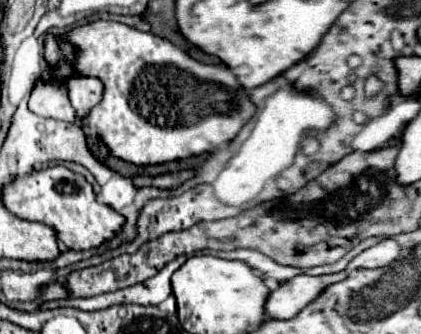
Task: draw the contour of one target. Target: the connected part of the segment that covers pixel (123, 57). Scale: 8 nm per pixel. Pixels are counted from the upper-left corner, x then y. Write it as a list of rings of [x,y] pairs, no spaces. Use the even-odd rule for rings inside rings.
[[[99,19],[69,31],[67,39],[81,51],[77,69],[103,79],[103,101],[85,119],[77,119],[65,91],[57,89],[55,83],[37,83],[29,109],[41,117],[77,121],[97,129],[111,153],[123,161],[155,165],[213,153],[219,145],[235,139],[257,111],[247,91],[225,65],[201,63],[153,33]]]

